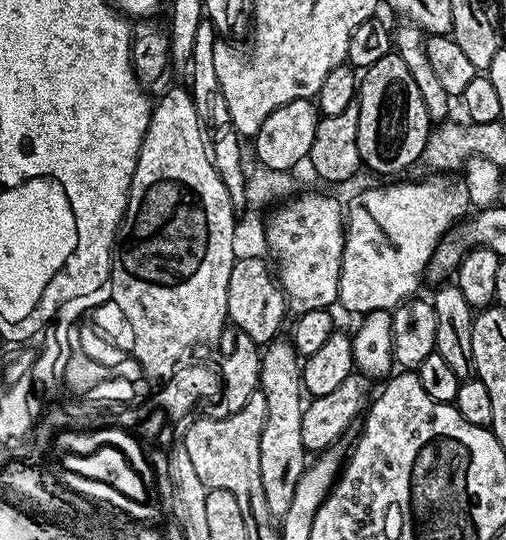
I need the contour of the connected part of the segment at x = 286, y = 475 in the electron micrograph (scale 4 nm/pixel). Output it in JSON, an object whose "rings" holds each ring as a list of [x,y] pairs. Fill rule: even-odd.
{"rings":[[[277,337],[264,348],[261,356],[261,386],[259,390],[267,401],[267,421],[263,425],[263,437],[259,439],[259,473],[263,477],[263,497],[267,501],[267,509],[275,517],[282,517],[291,507],[291,499],[295,496],[296,486],[307,468],[307,452],[302,440],[302,420],[304,413],[303,384],[301,382],[302,360],[288,338]]]}

